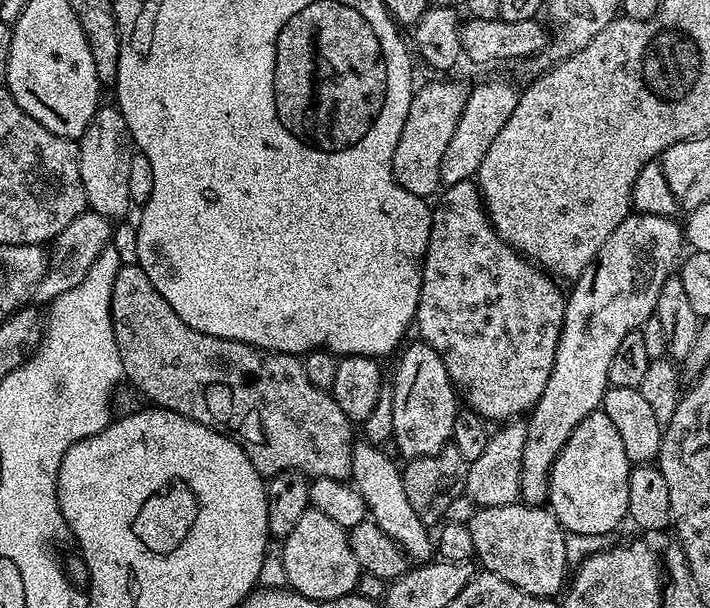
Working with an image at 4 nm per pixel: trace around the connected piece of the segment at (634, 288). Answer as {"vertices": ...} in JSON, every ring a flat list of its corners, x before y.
{"vertices":[[645,212,630,214,606,238,602,250,588,267,571,285,564,306,564,325,560,331,558,350,554,354,554,370,542,390,542,398,532,407,526,423,526,446,522,452,522,482,520,483,520,500,529,505,543,505,548,498,548,475,552,473,554,462,566,446,570,434,590,413,597,411,604,403,604,392,609,388,608,375,610,361,622,343,626,334,637,331,650,319,656,310,658,294,666,280,677,271,685,251,686,241,683,227,673,217,655,216]]}

